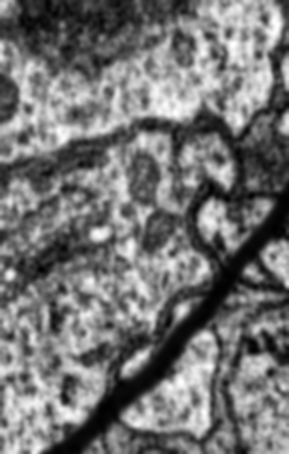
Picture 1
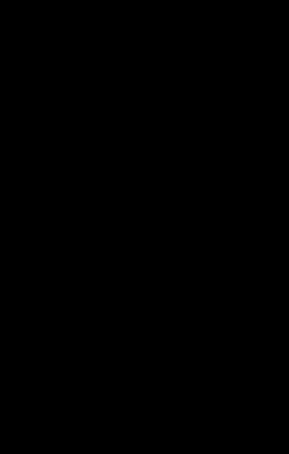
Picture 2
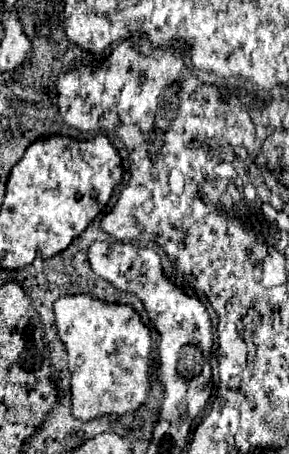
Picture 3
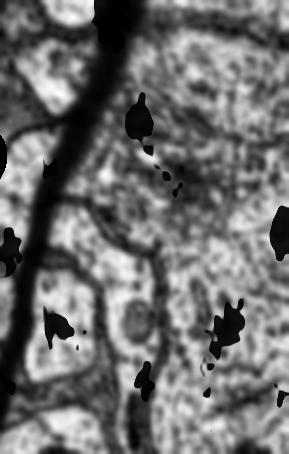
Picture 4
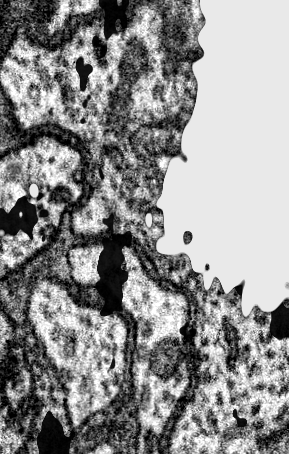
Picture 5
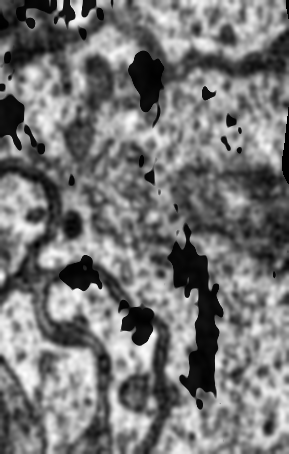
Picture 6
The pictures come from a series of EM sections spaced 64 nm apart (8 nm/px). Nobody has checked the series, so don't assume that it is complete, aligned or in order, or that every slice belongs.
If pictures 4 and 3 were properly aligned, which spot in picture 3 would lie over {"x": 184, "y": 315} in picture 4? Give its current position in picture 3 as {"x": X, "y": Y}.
{"x": 229, "y": 362}

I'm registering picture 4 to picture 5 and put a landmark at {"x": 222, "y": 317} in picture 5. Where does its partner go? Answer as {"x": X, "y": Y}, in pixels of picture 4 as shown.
{"x": 189, "y": 282}

